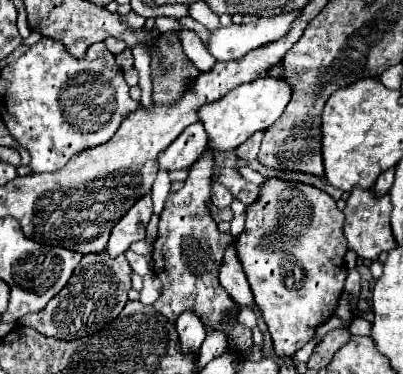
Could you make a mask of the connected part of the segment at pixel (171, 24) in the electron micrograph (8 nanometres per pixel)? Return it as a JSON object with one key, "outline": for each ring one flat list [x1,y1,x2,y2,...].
{"outline":[[156,17,154,19,154,27,164,33,164,31,178,31,178,21,176,19,170,19,170,17]]}

